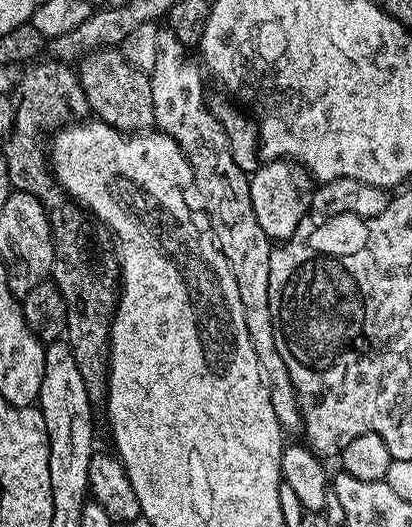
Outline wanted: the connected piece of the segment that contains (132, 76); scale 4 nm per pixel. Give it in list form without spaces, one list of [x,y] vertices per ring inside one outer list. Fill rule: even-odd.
[[[103,49],[85,54],[76,70],[86,94],[86,106],[98,114],[95,116],[101,122],[127,133],[141,133],[154,127],[150,76],[131,65],[121,50]]]

